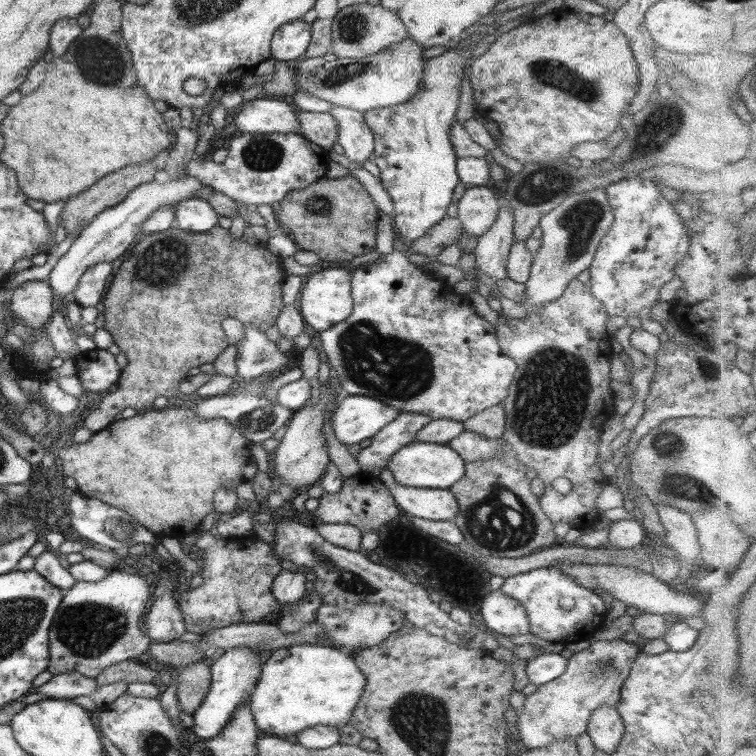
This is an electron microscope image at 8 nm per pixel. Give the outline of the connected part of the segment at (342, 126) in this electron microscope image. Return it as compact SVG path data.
M332 104L329 114L338 124L337 143L342 146L343 155L352 166L356 163L362 165L374 150L374 137L366 123L365 114L335 104Z

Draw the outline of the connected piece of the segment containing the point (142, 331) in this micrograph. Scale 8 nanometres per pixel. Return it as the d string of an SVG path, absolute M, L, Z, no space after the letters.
M175 225L162 232L141 236L134 243L130 257L117 270L102 302L105 307L100 325L128 356L128 365L121 370L116 392L107 395L99 408L85 418L85 427L97 433L112 424L114 416L124 408L153 410L158 397L172 401L191 368L215 362L231 344L222 329L222 321L226 318L237 319L244 327L264 332L274 325L284 307L281 286L287 275L281 260L265 244L249 245L242 237L232 237L228 229L220 225L204 233L180 230Z

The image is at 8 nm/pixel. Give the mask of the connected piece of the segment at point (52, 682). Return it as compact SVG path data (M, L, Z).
M66 672L53 675L48 682L35 687L33 691L49 699L70 700L76 696L90 696L98 688L99 684L93 678L79 672Z

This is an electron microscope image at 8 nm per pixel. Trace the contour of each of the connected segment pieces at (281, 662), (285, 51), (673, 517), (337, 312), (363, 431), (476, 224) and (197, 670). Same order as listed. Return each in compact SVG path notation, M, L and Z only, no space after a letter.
M295 644L271 652L249 707L257 727L266 735L292 739L297 732L316 725L340 728L349 724L366 683L354 656L332 646Z
M300 20L283 24L274 31L271 56L276 60L297 60L310 44L311 24Z
M655 505L661 525L666 530L666 540L680 556L685 566L702 563L696 527L690 513L673 506Z
M328 267L308 275L298 300L298 309L305 324L319 334L347 320L353 311L351 273L340 267Z
M341 395L333 409L331 422L336 438L342 444L358 444L372 438L401 413L368 396Z
M491 186L469 187L457 203L462 228L477 238L494 222L499 204Z
M195 662L181 668L177 695L183 712L193 714L204 702L211 687L211 670L208 662Z

